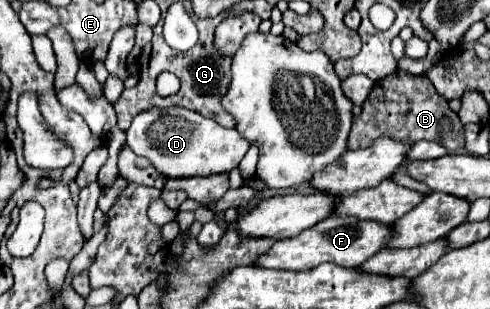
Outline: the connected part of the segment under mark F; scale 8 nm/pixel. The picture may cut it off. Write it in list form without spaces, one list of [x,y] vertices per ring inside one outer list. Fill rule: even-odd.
[[[328,216],[326,220],[314,224],[308,230],[302,230],[302,234],[292,238],[276,240],[258,260],[254,266],[260,268],[282,268],[282,270],[312,270],[314,266],[322,262],[332,262],[344,268],[358,268],[362,262],[366,262],[370,256],[380,252],[380,248],[390,240],[390,226],[376,224],[376,222],[364,222],[356,218],[338,218]]]

